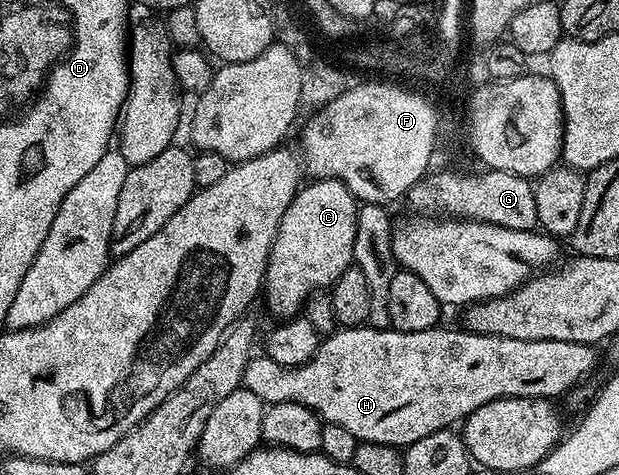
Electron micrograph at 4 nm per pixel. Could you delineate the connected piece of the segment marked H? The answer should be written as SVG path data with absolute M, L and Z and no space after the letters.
M363 325L361 327L335 329L319 342L318 352L307 363L299 367L285 367L269 359L265 353L255 354L250 358L248 365L244 369L242 386L247 387L252 393L256 393L256 397L260 397L260 401L267 405L271 403L299 403L300 405L304 405L317 413L323 424L331 423L332 425L340 425L344 429L348 429L348 433L352 433L352 437L356 437L361 442L379 443L380 445L405 449L432 433L443 429L450 429L455 425L461 424L472 412L480 409L480 405L488 405L488 401L515 399L516 397L554 401L557 400L557 395L563 394L562 396L565 396L583 381L586 381L582 379L588 378L593 373L594 366L598 363L598 355L594 351L597 350L589 343L573 343L572 341L516 341L512 337L478 335L475 331L467 331L465 329L449 331L445 325L439 325L432 329L424 329L416 333Z

